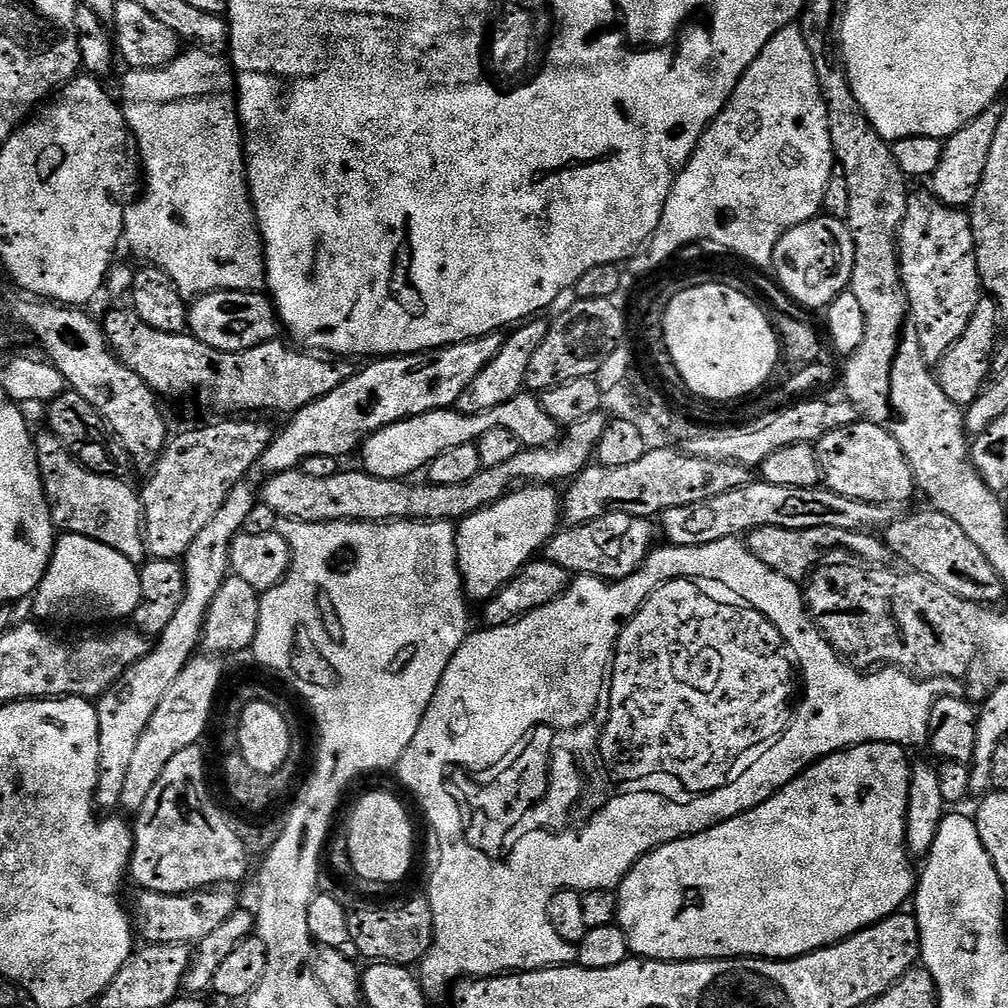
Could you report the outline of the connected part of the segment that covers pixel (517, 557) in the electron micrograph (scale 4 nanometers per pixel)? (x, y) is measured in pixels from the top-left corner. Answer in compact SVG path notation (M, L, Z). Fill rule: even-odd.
M543 484L520 486L489 508L478 510L459 521L456 557L469 601L491 600L505 584L531 564L537 554L543 553L545 544L557 532L562 520L562 496L556 491L555 487Z

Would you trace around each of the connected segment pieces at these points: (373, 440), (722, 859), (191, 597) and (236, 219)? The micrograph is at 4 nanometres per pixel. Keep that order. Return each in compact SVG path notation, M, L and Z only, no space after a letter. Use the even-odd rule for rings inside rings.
M532 394L515 396L510 398L510 402L502 402L502 406L494 406L494 410L482 410L478 414L466 414L455 407L443 408L394 422L368 437L362 445L362 468L378 478L404 480L411 472L419 468L421 471L434 458L438 458L442 450L475 444L482 438L482 434L499 428L510 430L510 434L514 434L514 438L518 438L525 448L545 448L548 444L555 444L562 432L561 425L553 422L550 414L542 410L539 399Z
M870 742L869 744L855 744L852 748L844 748L829 756L824 756L809 764L802 774L795 776L786 786L782 786L766 802L754 806L754 810L741 812L734 818L714 826L710 830L702 830L693 836L683 836L681 840L675 840L669 844L663 844L661 848L655 848L653 852L647 852L643 858L628 872L628 876L620 883L618 889L618 923L626 934L629 953L633 957L646 960L666 960L669 962L687 962L689 960L734 960L737 958L763 958L766 960L793 960L799 956L810 954L819 948L829 948L831 944L837 944L839 940L850 938L858 934L863 928L869 928L887 916L895 916L897 912L905 907L908 895L912 892L912 868L908 865L910 853L904 843L904 831L906 830L906 814L908 813L908 774L910 771L909 753L902 744L887 744L886 742Z
M241 482L234 486L234 490L230 490L226 502L222 502L222 510L218 510L218 514L210 518L210 522L198 533L198 538L190 542L190 550L186 550L182 557L182 606L178 606L174 618L166 622L166 630L155 637L147 654L128 667L95 701L98 714L98 782L94 803L97 809L120 808L126 774L134 758L134 746L138 746L142 730L150 726L150 718L154 718L154 710L158 710L162 698L166 698L166 690L174 686L178 674L182 674L184 667L197 655L202 644L204 619L210 610L210 602L214 602L214 594L218 594L222 582L230 574L232 543L243 532L246 517L250 515L250 510L254 510L257 502L257 489L255 492L248 482Z
M189 47L187 50L181 51L176 59L171 60L166 66L161 68L137 68L135 70L125 71L124 76L124 100L122 99L122 107L124 110L124 120L128 123L128 131L134 137L134 144L140 147L140 156L144 159L144 172L148 175L148 185L144 188L144 197L127 205L124 210L124 234L123 243L132 247L132 252L136 256L141 256L141 261L147 262L149 265L158 267L168 275L174 282L174 286L178 286L178 290L186 298L195 298L197 296L205 296L207 292L255 292L265 287L264 282L264 242L260 238L260 228L256 225L256 212L252 208L252 196L248 193L248 176L244 173L244 146L242 143L242 129L240 126L240 117L236 111L236 97L234 95L234 76L230 71L229 65L224 64L219 55L215 52L203 52L201 48Z

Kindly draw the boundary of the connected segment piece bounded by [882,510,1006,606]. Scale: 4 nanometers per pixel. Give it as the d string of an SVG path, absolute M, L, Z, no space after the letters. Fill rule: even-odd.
M935 510L916 512L913 516L893 519L892 523L883 529L882 539L889 553L893 557L900 556L900 560L913 572L919 572L926 578L938 582L956 594L958 598L972 600L981 606L991 605L991 600L999 598L1006 592L1006 586L998 578L994 566L986 562L986 556L970 538L954 518Z

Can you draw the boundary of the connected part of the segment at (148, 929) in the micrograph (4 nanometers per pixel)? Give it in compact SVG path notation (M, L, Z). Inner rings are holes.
M201 890L183 892L180 896L158 894L157 892L137 891L136 905L131 905L130 912L134 917L134 928L141 941L150 944L199 944L206 934L211 934L230 914L238 910L236 900L228 890Z

